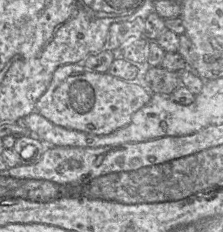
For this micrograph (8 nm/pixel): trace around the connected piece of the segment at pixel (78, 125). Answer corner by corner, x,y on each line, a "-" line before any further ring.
82,63
59,66
52,77
49,87
38,99
35,111
53,124
67,129
77,130
93,135
108,135
131,122
132,115
151,100
152,93
141,81
125,81
110,75
89,71

